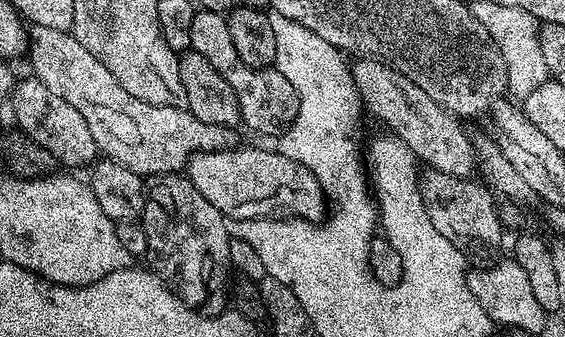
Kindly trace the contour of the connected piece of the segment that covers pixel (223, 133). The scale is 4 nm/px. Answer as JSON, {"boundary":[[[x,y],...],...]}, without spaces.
{"boundary":[[[33,27],[26,60],[32,63],[31,75],[35,79],[82,114],[97,149],[107,159],[117,160],[122,166],[140,173],[141,177],[176,174],[196,152],[237,147],[236,128],[202,122],[194,118],[187,107],[154,106],[142,102],[142,98],[134,98],[134,94],[126,91],[118,78],[114,78],[114,74],[110,74],[110,70],[106,70],[106,66],[102,66],[102,62],[98,62],[71,31]]]}

